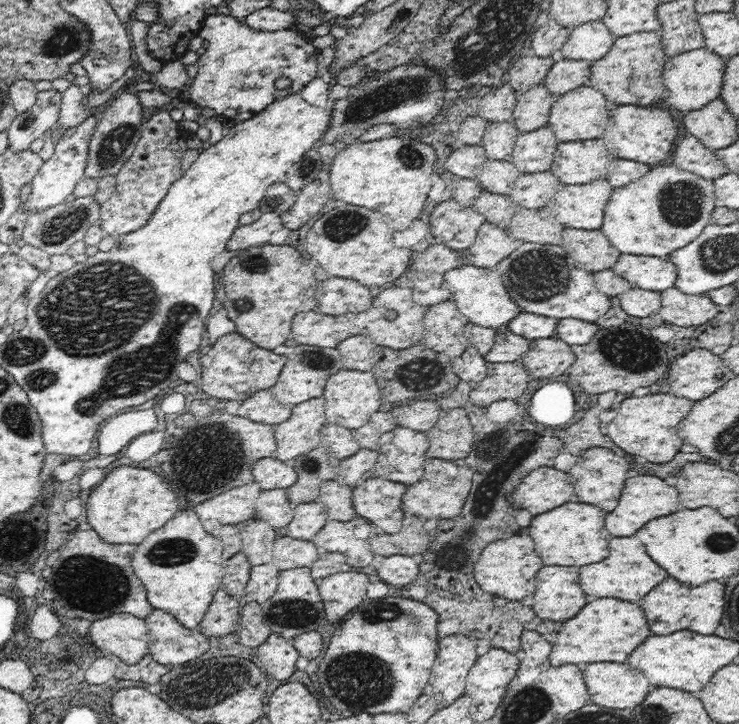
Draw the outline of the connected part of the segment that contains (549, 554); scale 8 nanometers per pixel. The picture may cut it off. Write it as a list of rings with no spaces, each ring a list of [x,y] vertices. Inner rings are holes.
[[[568,502],[550,512],[543,512],[531,520],[528,535],[534,541],[534,552],[541,558],[543,566],[576,566],[594,564],[608,556],[610,534],[604,526],[606,512],[592,504]]]

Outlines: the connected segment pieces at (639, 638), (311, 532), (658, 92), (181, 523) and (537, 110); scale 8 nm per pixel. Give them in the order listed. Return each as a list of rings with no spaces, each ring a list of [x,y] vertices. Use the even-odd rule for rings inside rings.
[[[596,598],[594,602],[586,604],[578,616],[562,624],[558,640],[551,646],[549,661],[552,666],[582,662],[626,662],[630,652],[648,636],[650,630],[640,606],[616,598]]]
[[[320,502],[295,505],[294,518],[287,526],[287,535],[296,540],[310,541],[328,522],[327,512]]]
[[[657,31],[635,32],[617,38],[618,40],[612,44],[612,50],[604,58],[593,61],[592,87],[598,88],[614,104],[640,104],[640,106],[654,104],[666,92],[662,84],[666,54],[662,50],[660,33]]]
[[[186,510],[177,512],[164,528],[152,532],[131,555],[133,572],[146,586],[152,608],[172,614],[184,628],[200,631],[199,624],[226,574],[222,546],[215,533],[204,530],[198,515]]]
[[[544,84],[530,87],[517,97],[513,122],[520,132],[530,132],[547,126],[556,96]]]

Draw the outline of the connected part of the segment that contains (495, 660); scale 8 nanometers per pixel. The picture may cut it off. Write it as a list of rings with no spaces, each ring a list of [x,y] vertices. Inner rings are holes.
[[[491,648],[472,665],[465,682],[465,693],[476,704],[499,706],[510,681],[516,676],[519,660],[515,653]]]

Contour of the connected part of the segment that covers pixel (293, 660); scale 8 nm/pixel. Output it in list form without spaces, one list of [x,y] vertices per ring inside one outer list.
[[[271,633],[253,653],[260,668],[276,680],[290,678],[297,669],[300,658],[292,639],[276,633]]]

